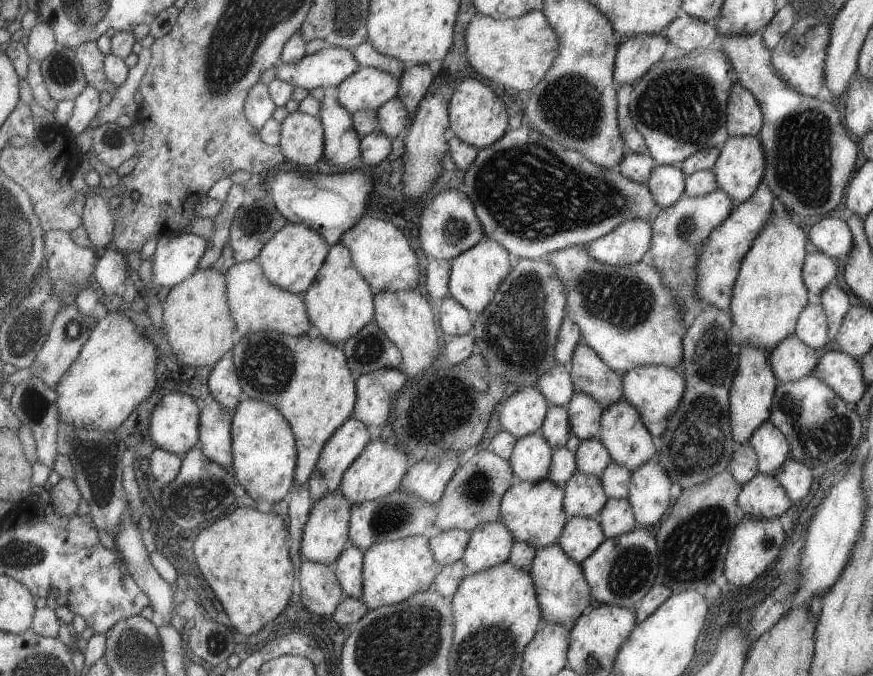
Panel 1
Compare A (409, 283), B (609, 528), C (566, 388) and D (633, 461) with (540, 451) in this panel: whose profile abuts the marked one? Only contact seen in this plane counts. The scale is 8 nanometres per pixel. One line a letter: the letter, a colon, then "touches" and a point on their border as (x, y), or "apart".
A: apart
B: apart
C: apart
D: apart

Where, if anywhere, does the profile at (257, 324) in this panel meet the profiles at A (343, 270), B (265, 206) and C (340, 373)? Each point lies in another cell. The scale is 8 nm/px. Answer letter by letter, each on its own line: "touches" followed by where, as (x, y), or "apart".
A: touches (306, 313)
B: touches (245, 260)
C: touches (274, 331)

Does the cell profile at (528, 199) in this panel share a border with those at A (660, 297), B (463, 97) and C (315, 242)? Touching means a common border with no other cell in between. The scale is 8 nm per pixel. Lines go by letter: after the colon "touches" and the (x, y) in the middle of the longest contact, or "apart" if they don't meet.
A: touches (564, 247)
B: touches (495, 140)
C: apart

